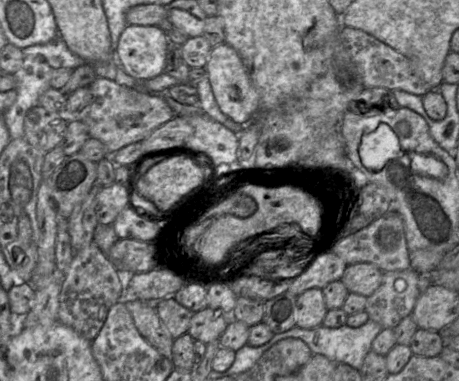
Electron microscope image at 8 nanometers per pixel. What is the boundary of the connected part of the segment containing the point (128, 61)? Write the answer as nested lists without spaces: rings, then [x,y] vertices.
[[[127,25],[116,49],[118,64],[138,81],[152,79],[164,71],[168,44],[158,26]]]

